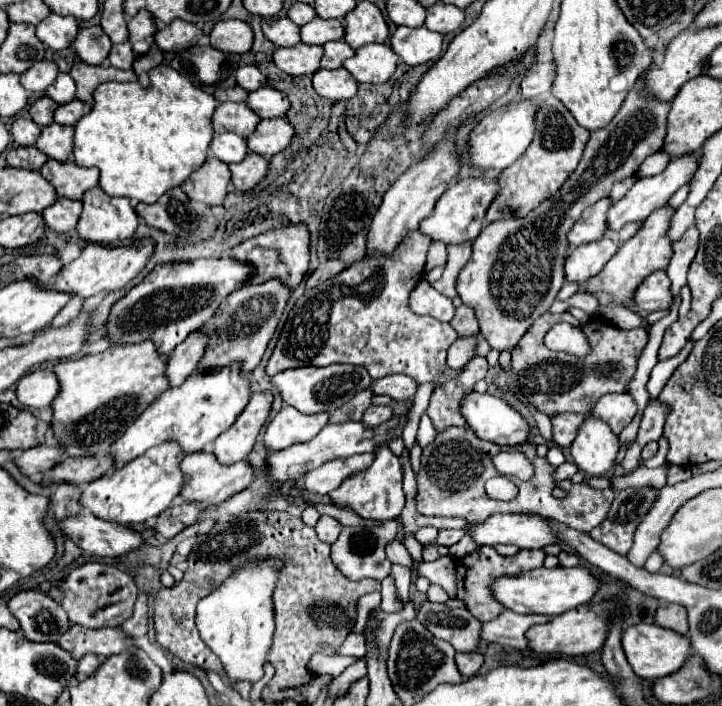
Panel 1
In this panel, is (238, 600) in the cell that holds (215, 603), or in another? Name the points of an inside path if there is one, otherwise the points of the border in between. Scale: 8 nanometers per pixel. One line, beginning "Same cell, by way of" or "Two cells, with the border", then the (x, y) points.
Same cell, by way of (226, 603)

